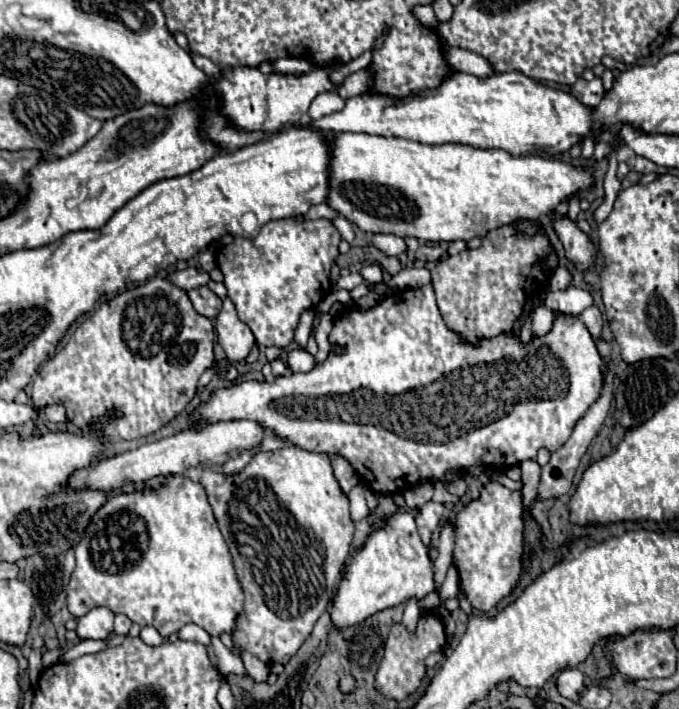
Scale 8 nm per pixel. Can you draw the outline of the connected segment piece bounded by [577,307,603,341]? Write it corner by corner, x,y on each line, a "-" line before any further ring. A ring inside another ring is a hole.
589,307
583,313
579,313
577,317
589,329
589,333
593,335
593,339
597,341
601,337
601,327
603,327
603,317
601,317
599,309
597,307

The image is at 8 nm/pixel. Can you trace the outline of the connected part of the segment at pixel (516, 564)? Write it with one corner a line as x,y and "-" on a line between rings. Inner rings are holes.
489,481
477,499
469,501
451,523
455,531
453,565
457,567
465,599
477,611
491,611
519,581
523,557
523,503
521,491

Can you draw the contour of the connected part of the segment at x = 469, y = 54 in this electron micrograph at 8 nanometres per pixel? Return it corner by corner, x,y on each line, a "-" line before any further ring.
447,49
447,61
451,65
451,69
461,71
461,73
471,73
477,77
489,77
495,73
495,69
491,67
491,63
473,53
473,51
465,51
465,49

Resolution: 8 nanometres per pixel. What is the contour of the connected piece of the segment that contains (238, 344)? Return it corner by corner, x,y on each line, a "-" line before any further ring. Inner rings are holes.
229,297
223,301
223,309
217,315
215,331
217,331
217,341
223,347
227,359
233,363
245,361
251,347
255,345
255,337
251,329
237,317
235,305

